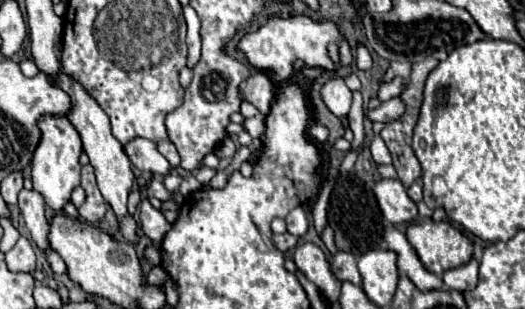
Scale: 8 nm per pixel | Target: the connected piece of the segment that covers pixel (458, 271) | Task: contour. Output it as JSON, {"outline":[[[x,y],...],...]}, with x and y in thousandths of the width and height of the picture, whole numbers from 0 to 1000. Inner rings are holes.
{"outline":[[[899,832],[888,858],[865,864],[846,877],[842,890],[846,922],[853,935],[869,935],[869,942],[895,942],[907,929],[910,916],[910,845]]]}

